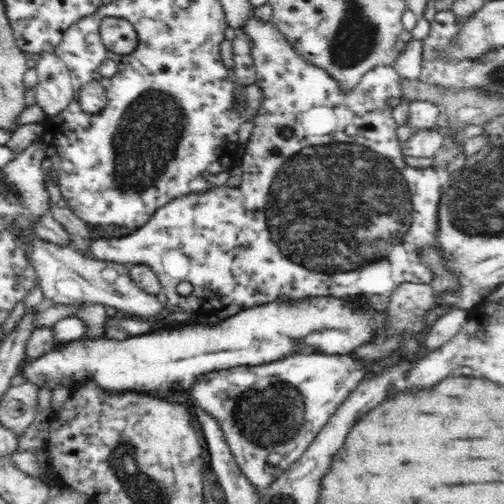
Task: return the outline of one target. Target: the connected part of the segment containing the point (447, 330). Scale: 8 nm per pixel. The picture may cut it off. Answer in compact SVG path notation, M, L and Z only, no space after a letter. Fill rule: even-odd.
M454 309L437 319L428 330L428 335L424 342L428 352L440 348L453 336L456 336L467 321L468 313L466 310Z

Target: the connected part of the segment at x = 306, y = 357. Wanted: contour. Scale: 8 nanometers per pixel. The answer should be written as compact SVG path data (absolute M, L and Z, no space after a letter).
M353 353L294 354L288 356L286 360L278 360L254 368L230 368L222 372L210 372L210 376L202 376L202 380L194 382L190 396L196 404L202 406L202 410L206 410L210 416L218 420L242 474L246 475L246 479L258 489L260 494L264 494L266 489L302 456L308 444L326 426L338 406L350 396L350 392L364 378L366 368L363 361L355 358Z

